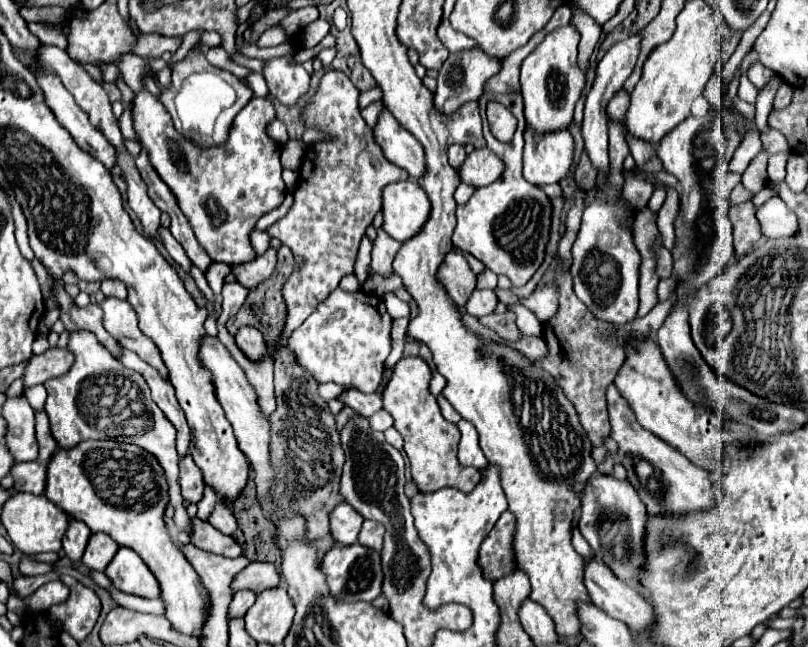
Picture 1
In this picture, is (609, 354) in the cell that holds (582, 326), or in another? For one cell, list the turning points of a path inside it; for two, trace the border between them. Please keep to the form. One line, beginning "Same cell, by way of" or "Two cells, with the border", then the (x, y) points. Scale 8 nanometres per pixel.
Same cell, by way of (594, 341)

